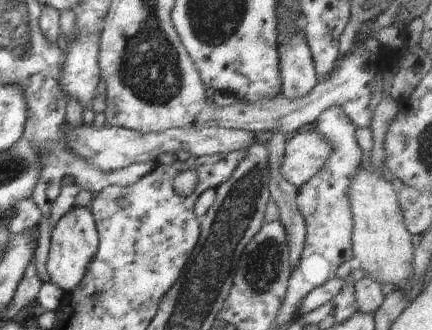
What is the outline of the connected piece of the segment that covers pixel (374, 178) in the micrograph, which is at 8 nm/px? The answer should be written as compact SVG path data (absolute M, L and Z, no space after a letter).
M369 161L368 171L363 171L360 166L357 177L350 183L348 200L353 214L351 241L354 258L359 260L366 276L381 287L383 284L394 284L400 290L413 276L414 253L397 194L390 181L372 172Z

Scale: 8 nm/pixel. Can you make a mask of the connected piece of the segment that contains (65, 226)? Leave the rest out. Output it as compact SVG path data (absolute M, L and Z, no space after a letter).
M73 206L56 221L51 232L47 259L47 271L51 282L60 287L65 294L78 286L79 282L86 276L88 266L92 262L98 247L99 234L91 210Z

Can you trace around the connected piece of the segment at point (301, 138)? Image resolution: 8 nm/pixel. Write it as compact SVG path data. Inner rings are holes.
M316 129L298 130L286 141L281 175L300 188L319 173L332 152L333 146Z

